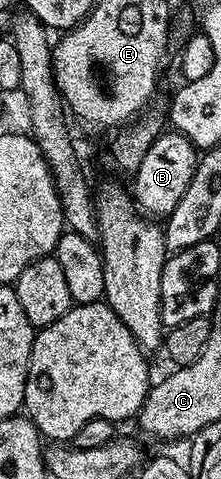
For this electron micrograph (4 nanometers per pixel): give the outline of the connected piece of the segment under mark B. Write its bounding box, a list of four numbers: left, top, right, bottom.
[132,130,199,218]

